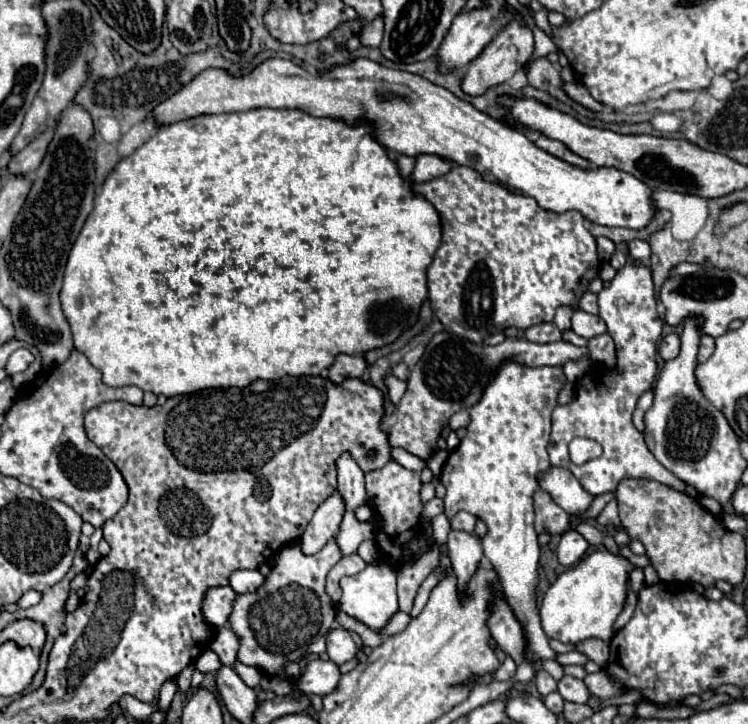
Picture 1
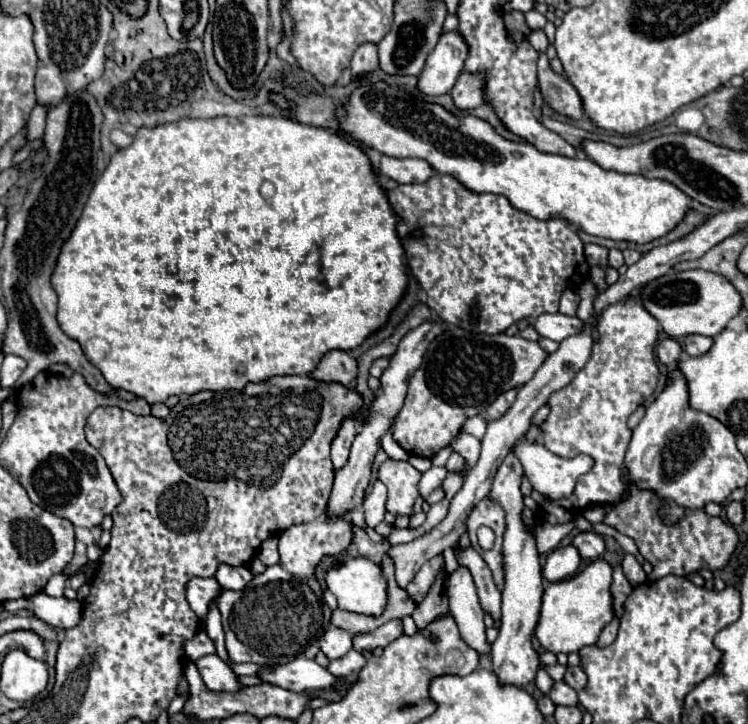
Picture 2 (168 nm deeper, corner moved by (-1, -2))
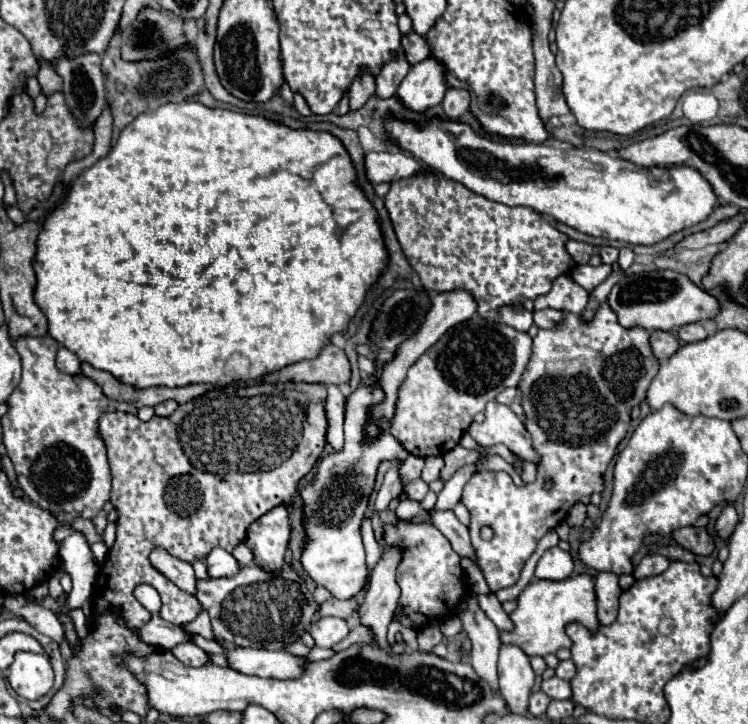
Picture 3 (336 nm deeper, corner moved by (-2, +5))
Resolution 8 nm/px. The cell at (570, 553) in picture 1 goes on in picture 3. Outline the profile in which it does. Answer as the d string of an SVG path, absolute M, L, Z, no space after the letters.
M559 546L545 550L541 560L537 562L535 576L539 580L565 580L573 572L573 558L569 552Z

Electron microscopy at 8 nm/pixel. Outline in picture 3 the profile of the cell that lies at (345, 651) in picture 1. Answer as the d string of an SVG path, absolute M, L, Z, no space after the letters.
M319 618L317 622L311 622L309 634L313 636L317 646L331 648L349 634L349 628L347 622L341 618Z

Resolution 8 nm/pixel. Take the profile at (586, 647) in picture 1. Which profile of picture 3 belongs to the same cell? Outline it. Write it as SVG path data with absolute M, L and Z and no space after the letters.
M599 572L595 576L595 600L599 624L611 624L617 618L617 598L621 588L617 584L619 576L613 572Z

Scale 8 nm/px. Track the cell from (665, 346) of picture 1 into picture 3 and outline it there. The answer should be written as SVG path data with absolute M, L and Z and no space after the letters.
M651 330L649 332L649 342L651 342L651 350L655 354L655 358L659 362L669 360L677 350L679 350L679 342L671 332L663 332L663 330Z

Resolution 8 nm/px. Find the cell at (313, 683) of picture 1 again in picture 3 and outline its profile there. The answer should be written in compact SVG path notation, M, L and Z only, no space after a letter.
M237 646L227 650L229 668L263 678L279 678L285 680L287 676L299 676L299 664L303 658L291 656L281 650L265 650L265 648L243 648Z

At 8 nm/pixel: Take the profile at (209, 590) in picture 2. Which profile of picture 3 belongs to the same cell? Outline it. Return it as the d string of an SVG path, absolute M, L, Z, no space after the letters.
M155 548L149 554L149 562L153 568L157 568L165 578L175 582L181 590L195 594L195 572L189 562L183 562L175 556L171 556L165 548Z

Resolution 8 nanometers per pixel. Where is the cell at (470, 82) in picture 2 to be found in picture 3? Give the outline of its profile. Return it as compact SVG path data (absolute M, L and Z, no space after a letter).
M449 88L443 98L443 110L449 120L457 120L461 114L467 112L467 104L471 102L471 96L467 90L455 90Z

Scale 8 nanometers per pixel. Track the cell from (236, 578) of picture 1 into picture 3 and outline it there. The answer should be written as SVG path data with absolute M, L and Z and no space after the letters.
M213 548L205 560L207 564L207 574L211 578L223 578L223 576L233 576L239 570L237 560L225 552L223 548Z

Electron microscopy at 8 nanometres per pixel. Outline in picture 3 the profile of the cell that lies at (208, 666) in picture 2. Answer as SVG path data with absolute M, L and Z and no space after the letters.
M181 642L175 648L171 648L173 656L181 660L185 666L199 666L199 664L209 664L209 654L203 652L199 646L193 642Z

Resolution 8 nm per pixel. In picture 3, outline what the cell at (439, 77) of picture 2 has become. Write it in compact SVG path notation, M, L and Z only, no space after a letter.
M427 58L409 70L395 96L411 112L427 112L441 104L445 92L447 84L443 84L443 68L439 68L435 60Z

